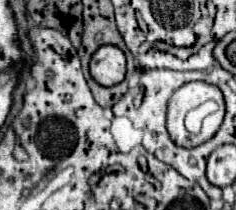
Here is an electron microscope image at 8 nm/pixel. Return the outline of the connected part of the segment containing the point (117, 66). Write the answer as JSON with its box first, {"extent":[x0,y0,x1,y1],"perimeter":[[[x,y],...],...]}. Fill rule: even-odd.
{"extent":[91,46,125,86],"perimeter":[[[101,46],[91,58],[91,76],[101,86],[115,86],[125,78],[125,54],[117,46]]]}

